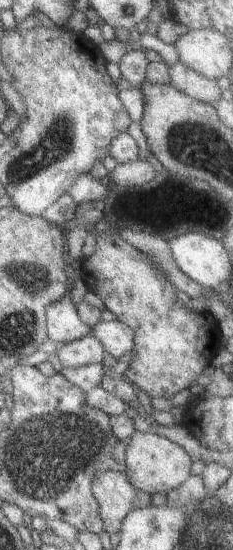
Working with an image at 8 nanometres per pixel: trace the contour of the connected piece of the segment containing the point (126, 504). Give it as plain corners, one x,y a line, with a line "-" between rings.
108,470
98,472
90,483
91,495
97,502
97,511
107,534
119,532
124,515
132,509
150,504
151,496
134,489
124,473

